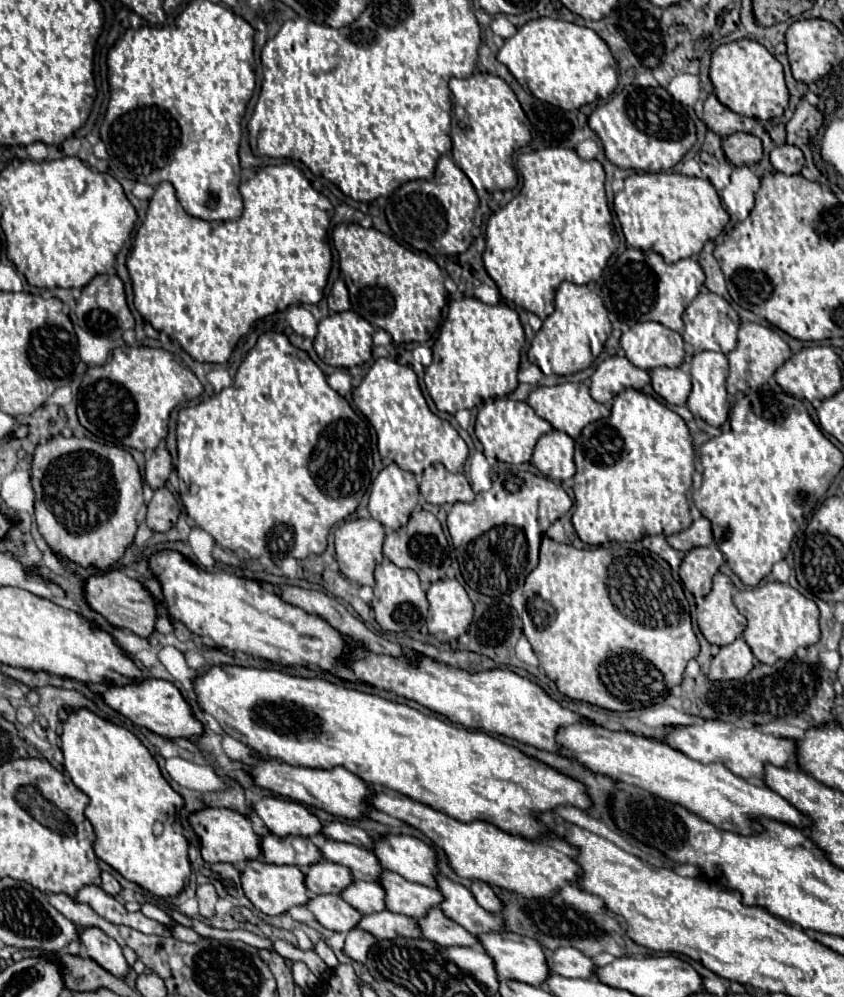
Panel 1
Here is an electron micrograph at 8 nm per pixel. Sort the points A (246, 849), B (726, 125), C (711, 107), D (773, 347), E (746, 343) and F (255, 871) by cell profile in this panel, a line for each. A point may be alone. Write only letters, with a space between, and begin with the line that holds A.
A
B C
D E
F

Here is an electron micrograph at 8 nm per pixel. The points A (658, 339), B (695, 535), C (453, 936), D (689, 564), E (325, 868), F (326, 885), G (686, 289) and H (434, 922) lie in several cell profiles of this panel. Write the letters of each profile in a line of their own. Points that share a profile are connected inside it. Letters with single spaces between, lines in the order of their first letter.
A
B
C H
D
E F
G

